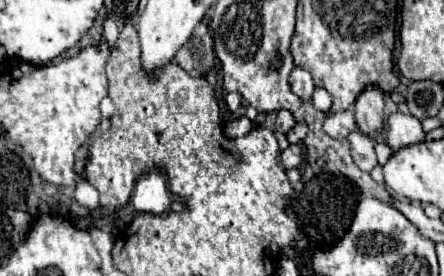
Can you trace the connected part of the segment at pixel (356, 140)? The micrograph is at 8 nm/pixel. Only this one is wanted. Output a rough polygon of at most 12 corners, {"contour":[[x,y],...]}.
{"contour":[[353,132],[347,140],[351,156],[361,170],[371,172],[377,166],[375,142]]}

